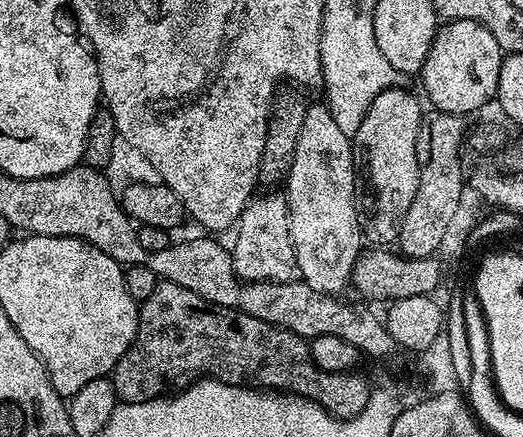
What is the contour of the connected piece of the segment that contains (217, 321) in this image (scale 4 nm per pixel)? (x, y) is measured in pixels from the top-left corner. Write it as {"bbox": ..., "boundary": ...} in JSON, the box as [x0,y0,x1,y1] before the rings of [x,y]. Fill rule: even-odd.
{"bbox":[115,280,372,420],"boundary":[[[164,280],[153,290],[153,294],[149,294],[147,300],[139,304],[137,334],[129,350],[125,350],[123,357],[115,363],[115,393],[122,403],[136,404],[166,396],[172,390],[188,388],[195,381],[207,377],[226,384],[241,384],[245,388],[282,390],[293,396],[304,396],[317,402],[329,415],[338,416],[340,420],[361,414],[361,410],[365,410],[369,402],[372,389],[372,385],[367,384],[359,370],[322,372],[311,361],[311,350],[306,339],[235,308],[213,305],[192,290]]]}

